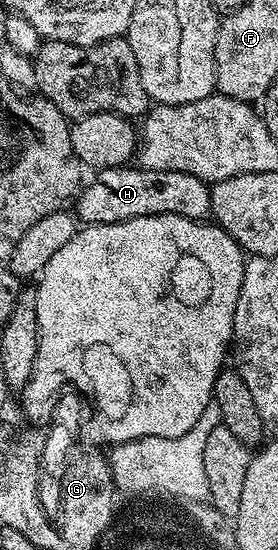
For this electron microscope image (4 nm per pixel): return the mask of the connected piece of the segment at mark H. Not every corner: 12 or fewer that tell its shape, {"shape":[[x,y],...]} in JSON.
{"shape":[[104,167],[82,188],[84,224],[199,219],[208,184],[189,173]]}

